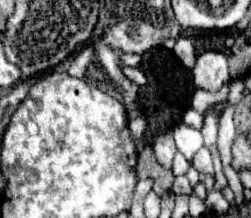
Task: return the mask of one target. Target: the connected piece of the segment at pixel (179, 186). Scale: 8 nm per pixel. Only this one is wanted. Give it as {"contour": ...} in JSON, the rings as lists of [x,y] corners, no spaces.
{"contour":[[[185,175],[175,177],[172,191],[175,194],[187,194],[190,195],[193,192],[193,188],[190,185],[188,178]]]}

